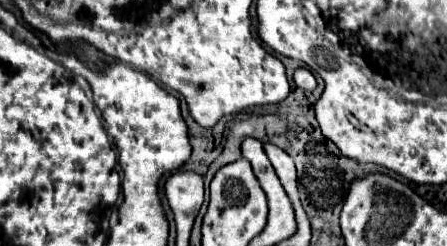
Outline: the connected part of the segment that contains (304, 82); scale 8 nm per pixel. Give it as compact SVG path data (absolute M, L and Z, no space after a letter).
M305 67L295 69L293 79L295 79L295 85L297 85L297 87L301 87L301 89L305 89L305 91L313 91L313 89L315 89L315 85L317 85L317 81L315 81L313 73L311 73L309 69L305 69Z

